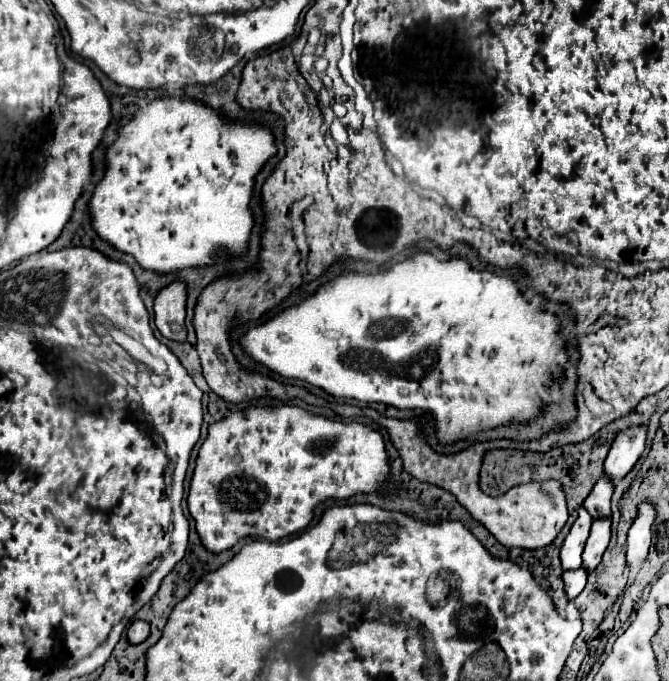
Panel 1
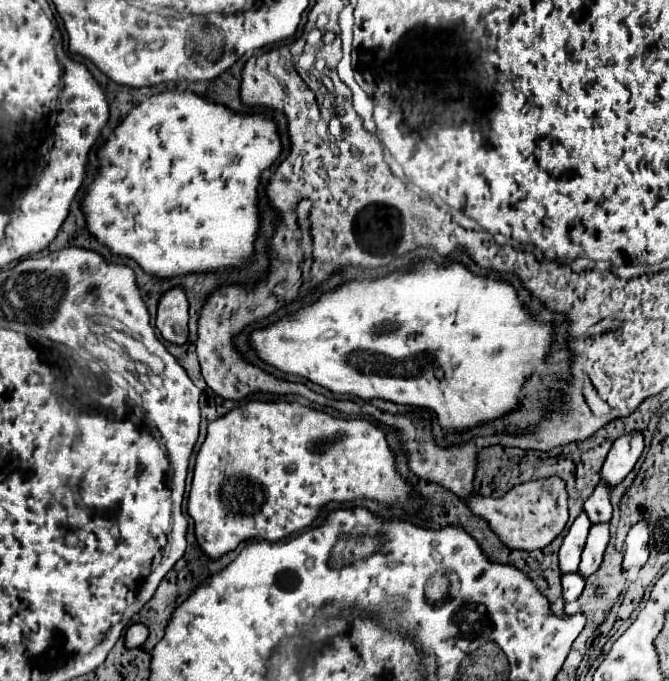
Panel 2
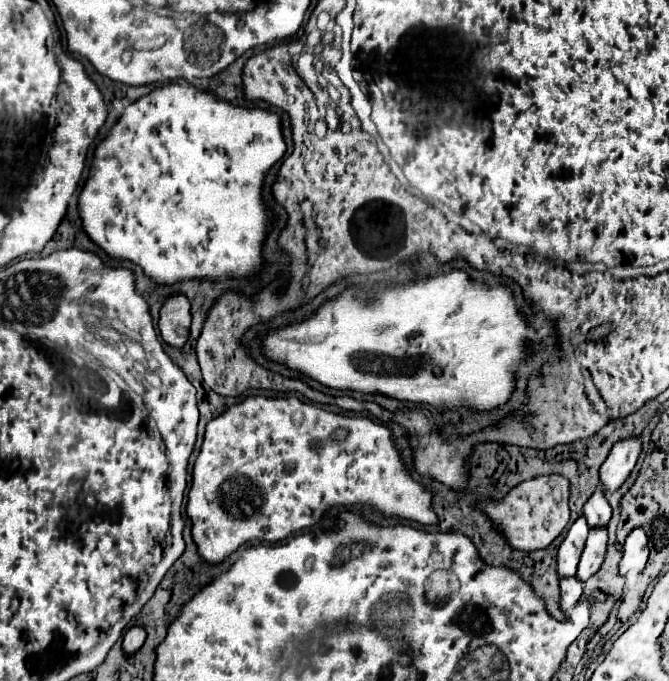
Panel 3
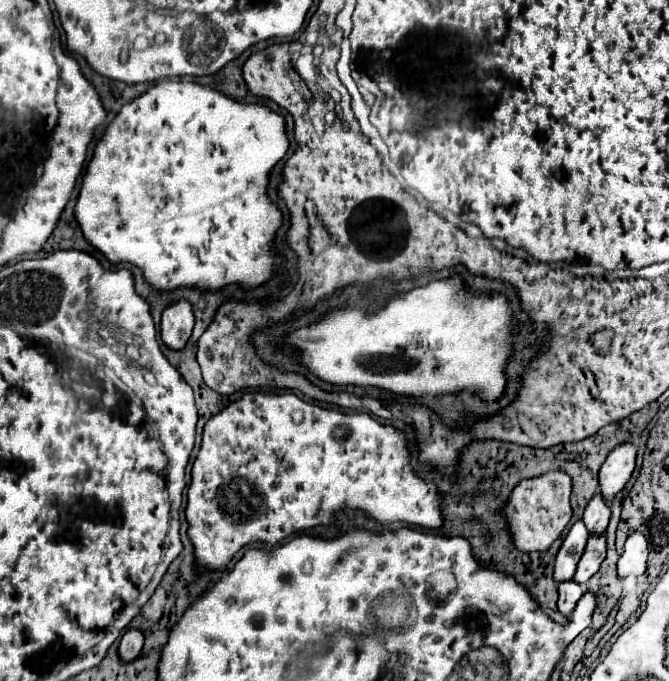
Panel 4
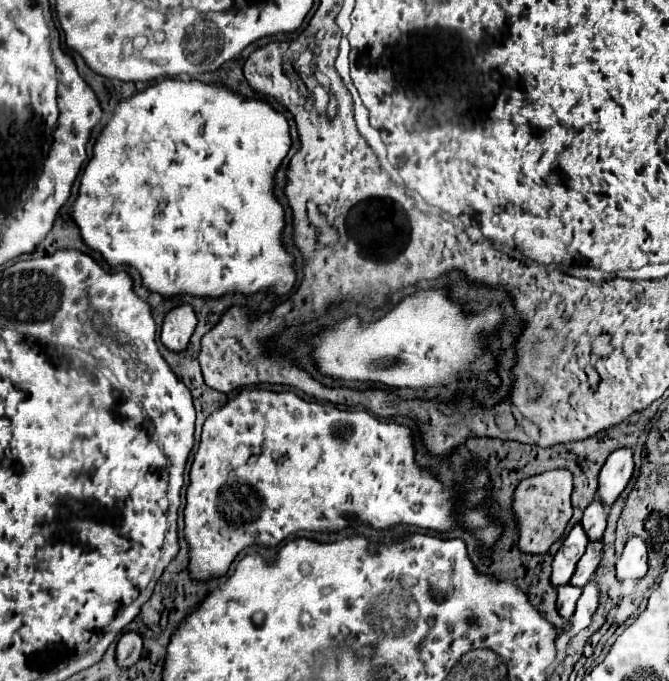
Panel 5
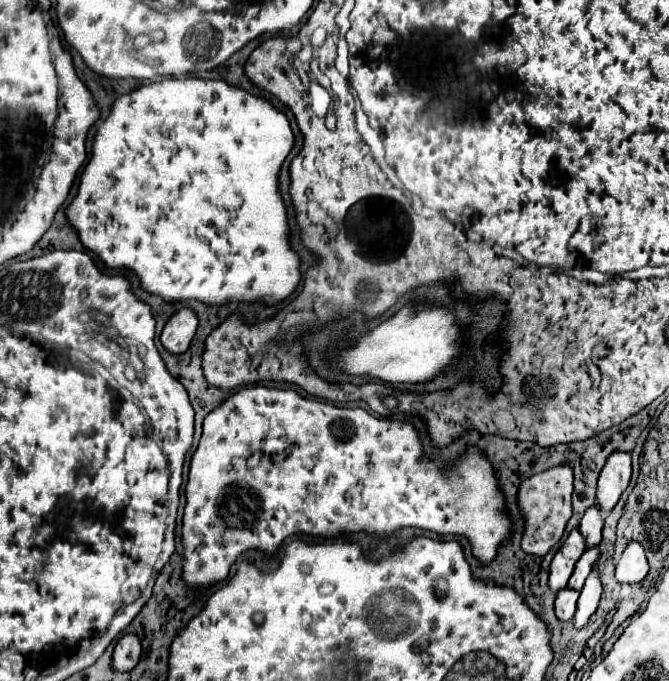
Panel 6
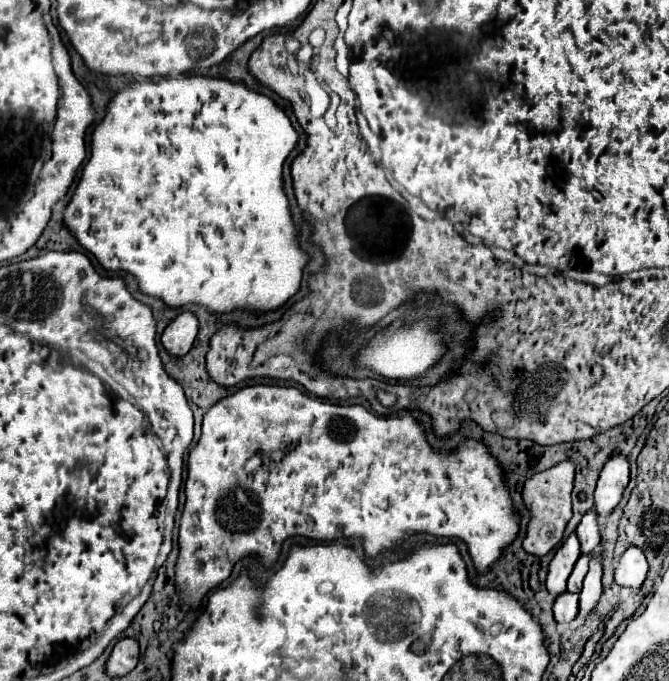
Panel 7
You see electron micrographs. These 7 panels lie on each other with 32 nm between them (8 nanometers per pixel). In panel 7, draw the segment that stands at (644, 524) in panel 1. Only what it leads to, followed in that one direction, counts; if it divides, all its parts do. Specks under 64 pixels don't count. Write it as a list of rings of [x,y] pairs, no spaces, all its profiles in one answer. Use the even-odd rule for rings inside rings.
[[[632,546],[622,554],[614,580],[618,586],[638,590],[642,586],[642,582],[646,580],[646,572],[648,572],[648,562],[644,558],[644,552],[640,552],[640,548]]]

